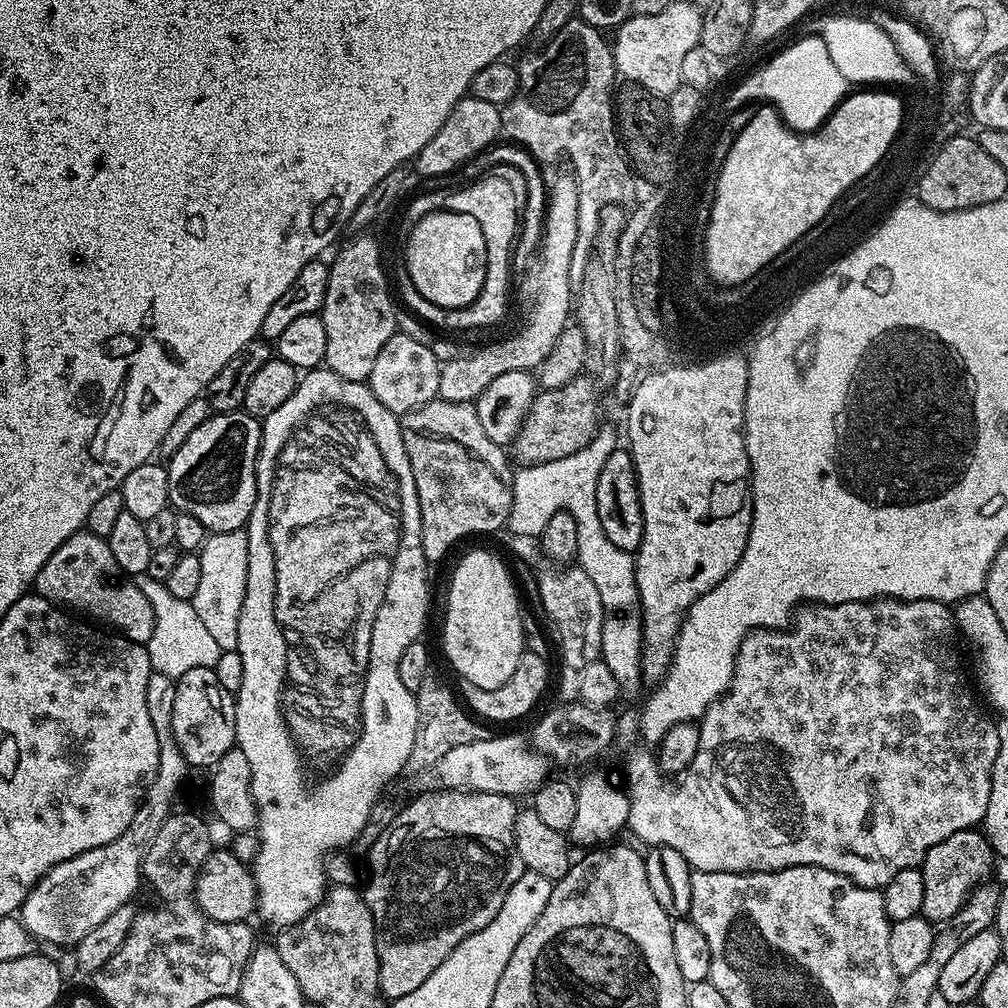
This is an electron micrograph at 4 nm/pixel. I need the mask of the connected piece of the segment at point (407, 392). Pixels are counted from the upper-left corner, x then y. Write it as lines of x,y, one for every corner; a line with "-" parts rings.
397,330
392,337
378,350
378,358
374,358
374,370
370,370
366,381
368,389
397,418
405,412
414,410
426,402
437,399
440,395
438,382
442,360
439,360
426,345
412,336
407,336
404,330

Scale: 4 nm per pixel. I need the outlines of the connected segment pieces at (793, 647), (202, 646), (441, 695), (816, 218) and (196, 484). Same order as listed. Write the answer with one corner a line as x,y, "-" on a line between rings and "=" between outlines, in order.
881,598
881,599
879,599
879,600
851,600
851,601
850,601
850,602
846,602
846,603
845,603
845,604
814,604
814,603
811,603
811,602
809,602
809,603
807,603
807,604
805,604
805,605
803,605
803,607
801,607
801,608
800,608
800,609
799,609
799,611
797,611
797,612
796,612
796,613
795,613
795,615
796,615
796,614
797,614
797,616
796,616
796,621
794,621
794,622
793,622
793,624
792,624
792,625
790,625
790,626
789,626
789,628
787,628
787,626
784,626
784,627
778,627
778,628
758,628
758,629
756,629
756,631
755,631
755,632
750,632
750,633
748,633
748,636
747,636
747,638
745,638
745,640
744,640
744,641
743,641
743,642
742,642
742,646
741,646
741,647
740,647
740,649
739,649
739,650
738,650
738,654
737,654
737,655
736,655
736,665
735,665
735,666
734,666
734,674
733,674
733,675
732,675
732,681
731,681
731,682
730,682
730,686
729,686
729,687
728,687
728,691
727,691
727,692
725,692
725,693
724,693
724,695
723,695
723,696
721,696
721,697
720,697
720,699
718,699
718,700
716,700
716,701
714,701
714,702
713,702
713,704
711,704
711,706
710,706
710,707
708,707
708,708
707,708
707,709
706,709
706,711
704,711
704,714
703,714
703,716
701,716
701,717
700,717
700,719
699,719
699,721
698,721
698,727
699,727
699,730
700,730
700,737
699,737
699,738
698,738
698,754
694,754
694,762
690,762
690,766
689,766
689,767
688,767
688,768
687,768
687,770
686,770
686,771
684,771
684,772
682,772
682,773
679,773
679,776
678,776
678,779
677,779
677,780
680,780
680,781
678,781
678,782
677,782
677,784
668,784
668,780
669,780
669,777
668,777
668,776
667,776
667,775
664,775
664,774
662,774
662,773
661,773
661,771
660,771
660,769
659,769
659,767
658,767
658,760
657,760
657,757
656,757
656,756
655,756
655,755
653,755
653,753
652,753
652,756
651,756
651,754
650,754
650,753
648,753
648,752
632,752
632,753
630,753
630,754
629,754
629,756
628,756
628,757
626,757
626,758
625,758
625,760
624,760
624,780
625,780
625,781
624,781
624,780
623,780
623,783
624,783
624,784
625,784
625,785
626,785
626,795
627,795
627,798
628,798
628,822
627,822
627,827
628,827
628,828
629,828
629,829
630,829
630,832
631,832
631,828
632,828
632,832
633,832
633,834
634,834
634,835
636,835
636,836
637,836
637,838
638,838
638,839
640,839
640,840
645,840
645,842
646,842
646,843
645,843
645,845
648,845
648,846
655,846
655,847
657,847
657,848
669,848
669,849
670,849
670,850
678,850
678,854
682,854
682,858
686,858
686,862
687,862
687,863
688,863
688,867
689,867
689,868
691,868
691,869
693,869
693,870
695,870
695,871
698,871
698,872
777,872
777,871
778,871
778,870
782,870
782,869
783,869
783,868
793,868
793,867
794,867
794,866
802,866
802,865
803,865
803,864
809,864
809,865
810,865
810,866
814,866
814,867
815,867
815,868
825,868
825,869
826,869
826,870
830,870
830,871
831,871
831,872
837,872
837,873
838,873
838,874
842,874
842,875
843,875
843,876
846,876
846,877
848,877
848,878
850,878
850,879
851,879
851,880
853,880
853,882
854,882
854,883
856,883
856,884
861,884
861,885
863,885
863,887
864,887
864,888
878,888
878,889
883,889
883,887
884,887
884,885
886,885
886,884
888,884
888,883
889,883
889,882
890,882
890,878
894,878
894,874
898,874
898,870
906,870
906,869
907,869
907,868
914,868
914,867
917,867
917,865
919,865
919,864
920,864
920,863
921,863
921,861
923,861
923,858
924,858
924,855
926,855
926,853
928,853
928,851
930,851
930,850
931,850
931,848
933,848
933,847
934,847
934,846
938,846
938,842
942,842
942,841
943,841
943,840
945,840
945,839
946,839
946,838
950,838
950,834
958,834
958,833
959,833
959,832
966,832
966,831
969,831
969,830
972,830
972,829
975,829
975,828
976,828
976,827
977,827
977,825
979,825
979,824
980,824
980,823
981,823
981,821
983,821
983,818
984,818
984,815
985,815
985,814
986,814
986,810
987,810
987,803
988,803
988,802
990,802
990,792
991,792
991,780
992,780
992,767
993,767
993,766
994,766
994,764
995,764
995,758
996,758
996,757
998,757
998,730
997,730
997,729
996,729
996,725
997,725
997,721
996,721
996,720
995,720
995,719
993,719
993,718
992,718
992,720
991,720
991,718
990,718
990,717
988,717
988,716
987,716
987,714
986,714
986,713
984,713
984,712
983,712
983,710
982,710
982,709
980,709
980,708
979,708
979,706
978,706
978,705
976,705
976,700
977,700
977,697
976,697
976,696
975,696
975,695
974,695
974,692
973,692
973,689
972,689
972,688
971,688
971,687
970,687
970,684
969,684
969,688
970,688
970,689
968,689
968,684
967,684
967,682
966,682
966,681
964,681
964,676
963,676
963,674
962,674
962,673
960,673
960,656
959,656
959,654
958,654
958,653
956,653
956,648
955,648
955,646
954,646
954,645
952,645
952,632
953,632
953,636
954,636
954,612
953,612
953,609
952,609
952,608
951,608
951,607
949,607
949,605
948,605
948,604
947,604
947,603
945,603
945,601
942,601
942,600
894,600
894,599
891,599
891,598
=
147,572
134,576
132,581
150,600
155,614
152,636
146,643
153,671
177,680
190,669
215,668
221,654
220,647
207,633
191,601
175,597
163,580
151,578
=
430,678
422,682
422,686
415,694
420,725
414,738
414,750
410,750
408,759
408,768
411,771
420,772
423,768
424,771
432,769
438,762
438,758
442,758
442,754
447,754
449,750
454,750
454,746
466,746
466,742
488,739
489,729
484,729
487,727
479,719
473,718
465,711
457,693
455,696
442,681
=
888,90
853,91
841,100
821,128
802,136
790,134
788,129
781,130
780,116
775,108
757,107
760,109
752,112
750,122
738,132
716,176
714,222
702,240
702,249
706,252
707,264
712,264
712,273
720,276
720,280
744,280
744,276
756,272
772,252
780,252
792,236
800,240
803,238
800,232
806,235
820,224
832,211
828,200
832,200
848,180
856,180
856,176
860,176
860,172
884,152
884,144
888,144
888,136
896,132
896,120
900,120
900,108
896,108
899,98
=
243,410
217,412
202,421
167,461
169,505
194,514
209,533
244,528
256,501
256,455
261,427
257,417

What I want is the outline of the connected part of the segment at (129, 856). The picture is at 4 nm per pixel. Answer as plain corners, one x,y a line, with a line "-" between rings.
176,741
172,744
176,756
164,756
164,748
158,747
158,770
144,790
144,799
134,814
130,826
114,842
86,850
66,862
58,862
31,890
18,909
18,918
26,926
33,941
45,940
48,944
75,946
94,926
110,918
118,906
129,903
132,895
142,888
144,855
154,842
154,834
162,830
162,822
172,815
172,799
180,792
184,779
190,773
190,765

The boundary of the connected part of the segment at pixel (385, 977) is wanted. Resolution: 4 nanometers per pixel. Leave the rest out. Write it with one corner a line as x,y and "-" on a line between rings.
431,790
425,796
420,796
417,800
409,802
405,808
401,807
396,813
394,822
374,842
366,857
368,863
368,885
362,888
364,901
368,904
370,914
374,918
376,927
376,950
378,952
378,982
380,983
380,995
385,1001
391,1002
418,990
442,962
446,962
449,954
458,947
470,934
482,930
502,910
502,902
506,902
506,894
510,894
510,886
518,882
518,878
526,871
522,858
516,849
514,842
514,822
518,811
517,801
511,796
502,794
486,794
485,792
461,792
459,790

